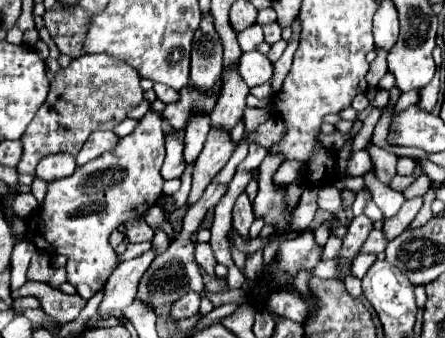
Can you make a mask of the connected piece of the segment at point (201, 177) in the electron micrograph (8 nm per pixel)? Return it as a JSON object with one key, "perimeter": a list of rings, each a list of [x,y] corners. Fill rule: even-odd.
{"perimeter":[[[221,130],[209,132],[205,148],[199,154],[195,168],[193,168],[193,184],[191,184],[191,192],[189,192],[189,198],[187,198],[189,206],[195,204],[201,198],[205,188],[213,182],[213,178],[227,164],[233,150],[235,150],[235,146],[231,144],[229,134],[221,134]]]}

